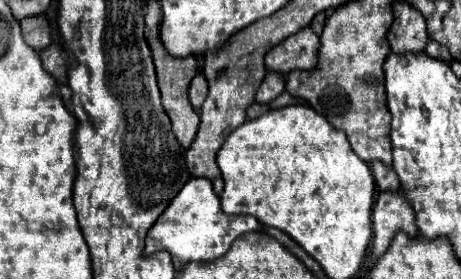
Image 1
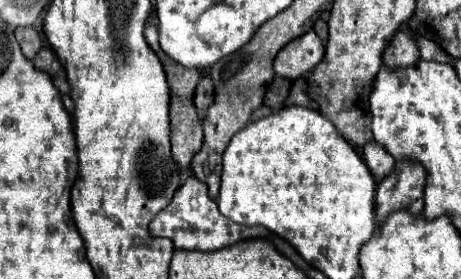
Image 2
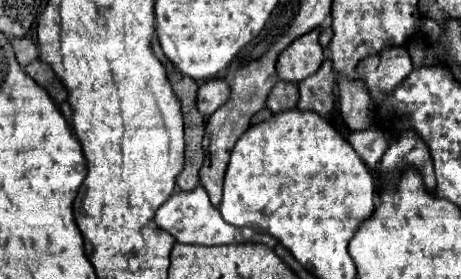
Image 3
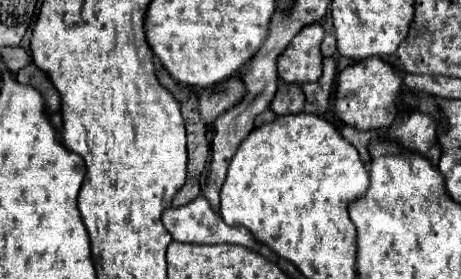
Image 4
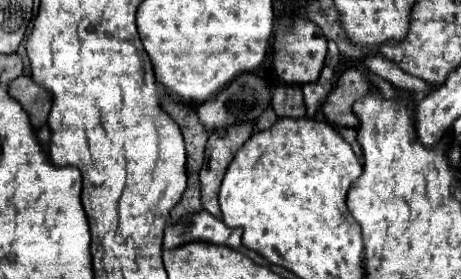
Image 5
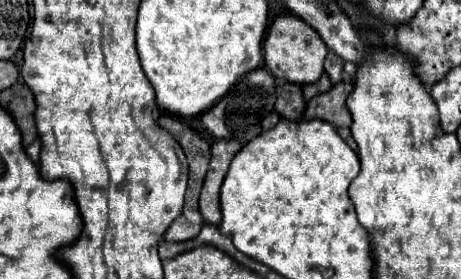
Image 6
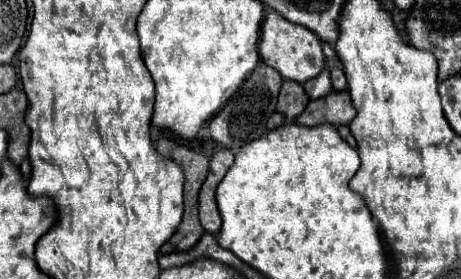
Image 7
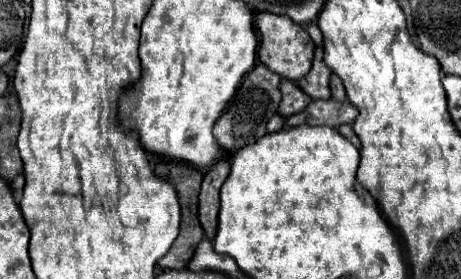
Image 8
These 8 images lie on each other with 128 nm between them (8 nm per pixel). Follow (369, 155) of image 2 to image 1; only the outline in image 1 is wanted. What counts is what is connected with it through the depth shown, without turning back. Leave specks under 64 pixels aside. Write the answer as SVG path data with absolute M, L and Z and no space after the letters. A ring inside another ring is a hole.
M374 160L370 166L372 166L372 172L374 172L374 180L376 180L378 190L382 190L382 192L398 192L400 182L396 180L396 172L392 172L392 168L386 168L378 160Z

